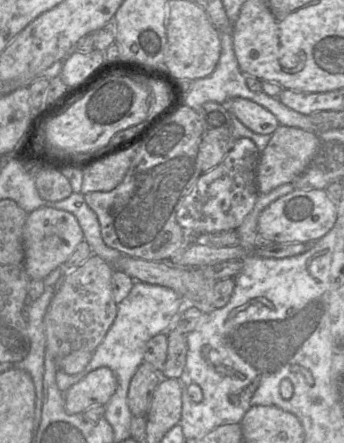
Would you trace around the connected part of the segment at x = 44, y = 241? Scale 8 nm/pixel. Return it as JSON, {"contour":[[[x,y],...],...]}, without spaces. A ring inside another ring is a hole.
{"contour":[[[41,207],[28,213],[23,228],[23,248],[24,267],[29,278],[43,280],[51,271],[65,263],[83,240],[83,231],[70,212]]]}

